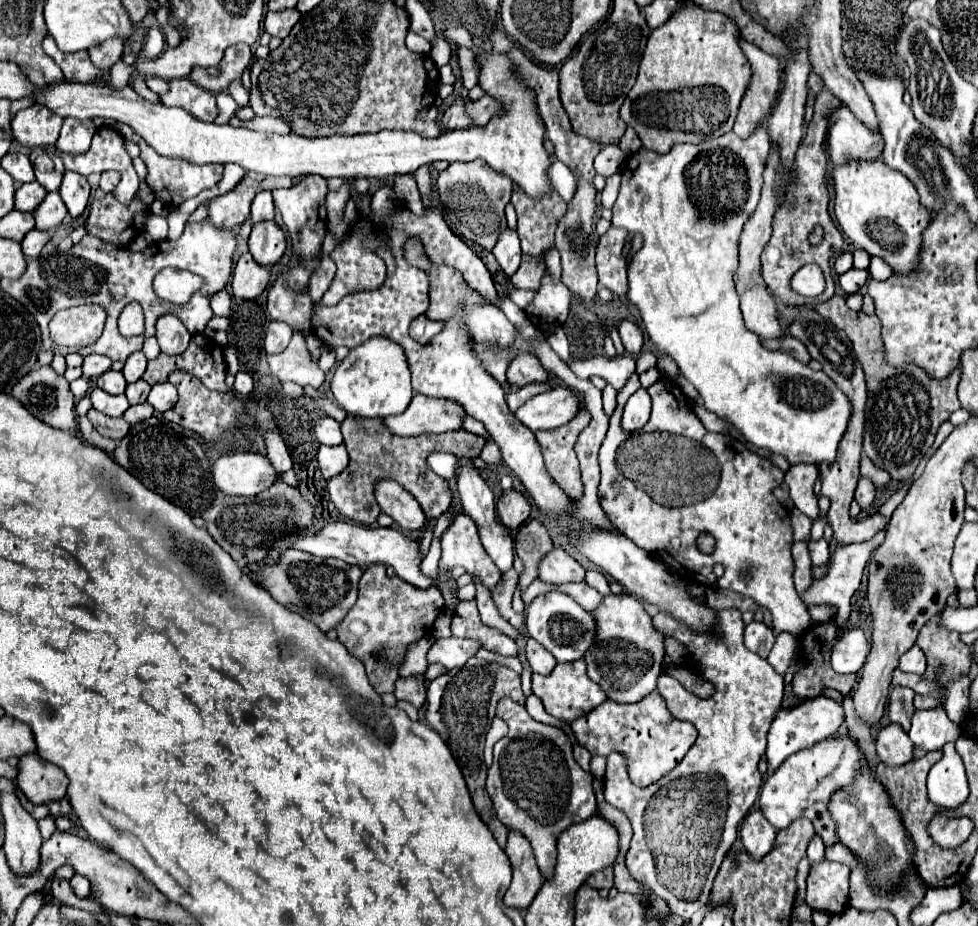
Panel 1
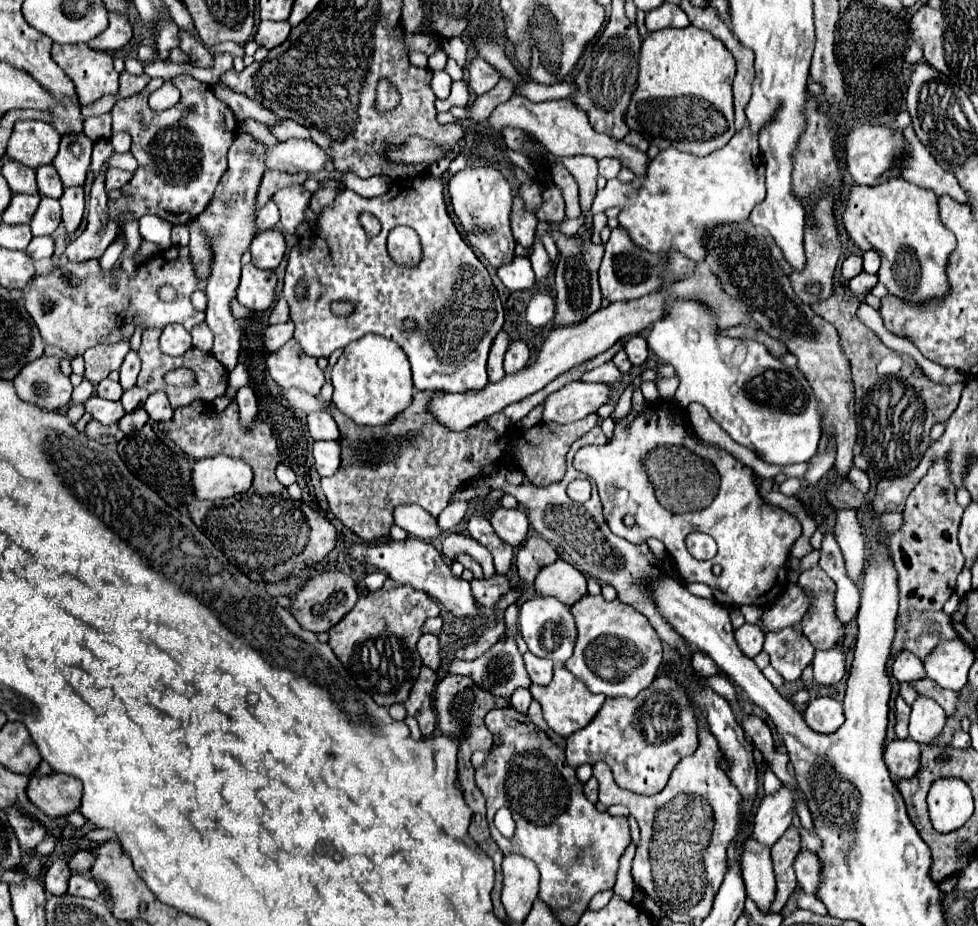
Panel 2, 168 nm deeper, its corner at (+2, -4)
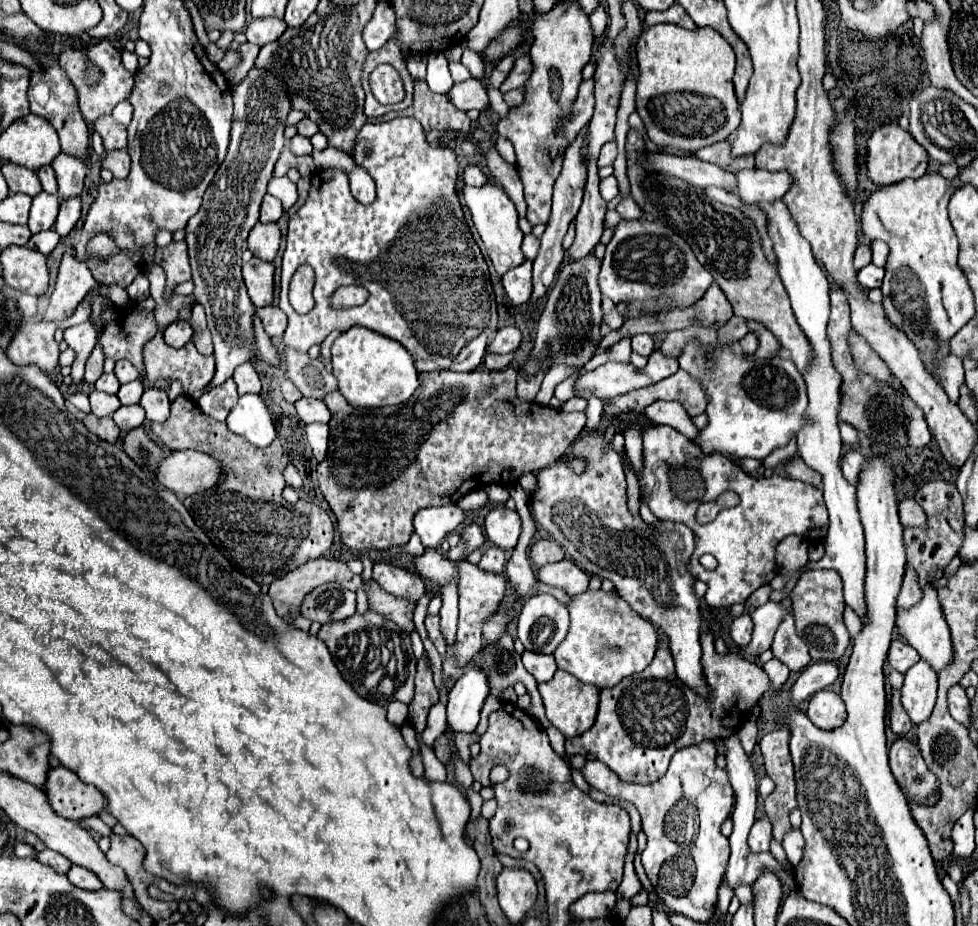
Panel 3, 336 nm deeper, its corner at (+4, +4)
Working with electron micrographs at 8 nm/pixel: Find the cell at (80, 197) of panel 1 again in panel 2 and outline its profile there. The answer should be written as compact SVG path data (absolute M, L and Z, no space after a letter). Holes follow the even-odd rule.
M65 188L59 198L63 210L63 226L67 232L75 232L83 218L83 188Z

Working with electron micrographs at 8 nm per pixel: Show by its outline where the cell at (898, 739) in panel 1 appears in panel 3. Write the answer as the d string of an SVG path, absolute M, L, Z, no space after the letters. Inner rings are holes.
M897 738L889 748L891 772L909 800L927 804L937 796L937 778L927 770L921 752L909 738Z

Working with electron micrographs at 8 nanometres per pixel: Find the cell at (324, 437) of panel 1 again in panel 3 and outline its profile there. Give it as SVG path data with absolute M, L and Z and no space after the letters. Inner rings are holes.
M301 398L295 402L297 414L305 424L313 424L313 422L323 422L327 424L331 420L329 408L325 406L323 400L315 400L315 398Z

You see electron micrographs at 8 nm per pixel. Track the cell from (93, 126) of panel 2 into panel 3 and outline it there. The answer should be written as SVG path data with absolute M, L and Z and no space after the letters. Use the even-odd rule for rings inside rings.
M99 40L95 44L65 44L59 54L59 62L79 92L79 106L87 122L95 122L97 118L111 114L111 110L121 100L125 100L125 96L129 96L133 88L133 76L123 68L121 54L109 40ZM89 66L95 66L99 70L99 80L95 84L89 84L87 80Z

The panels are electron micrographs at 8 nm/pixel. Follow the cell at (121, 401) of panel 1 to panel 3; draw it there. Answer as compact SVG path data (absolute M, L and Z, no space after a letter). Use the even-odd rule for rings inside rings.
M93 390L89 394L89 402L91 402L91 412L99 418L111 416L121 406L117 396L111 396L111 394L105 394L105 392L99 392L99 390Z

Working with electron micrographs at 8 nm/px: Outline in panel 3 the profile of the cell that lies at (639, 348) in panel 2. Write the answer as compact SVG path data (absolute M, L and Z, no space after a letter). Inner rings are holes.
M637 334L631 338L631 346L633 346L633 352L641 356L649 356L653 352L653 338L649 334Z

